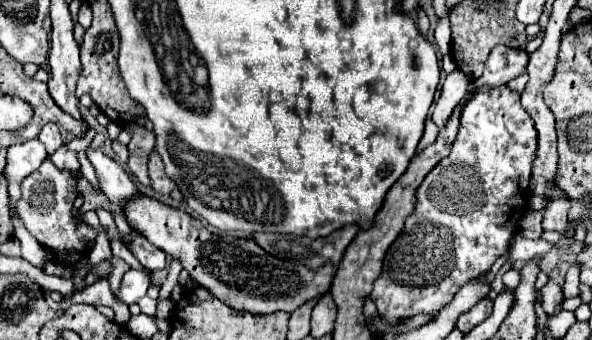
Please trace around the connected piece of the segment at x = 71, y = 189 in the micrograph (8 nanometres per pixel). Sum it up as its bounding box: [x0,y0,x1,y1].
[17,158,95,250]

